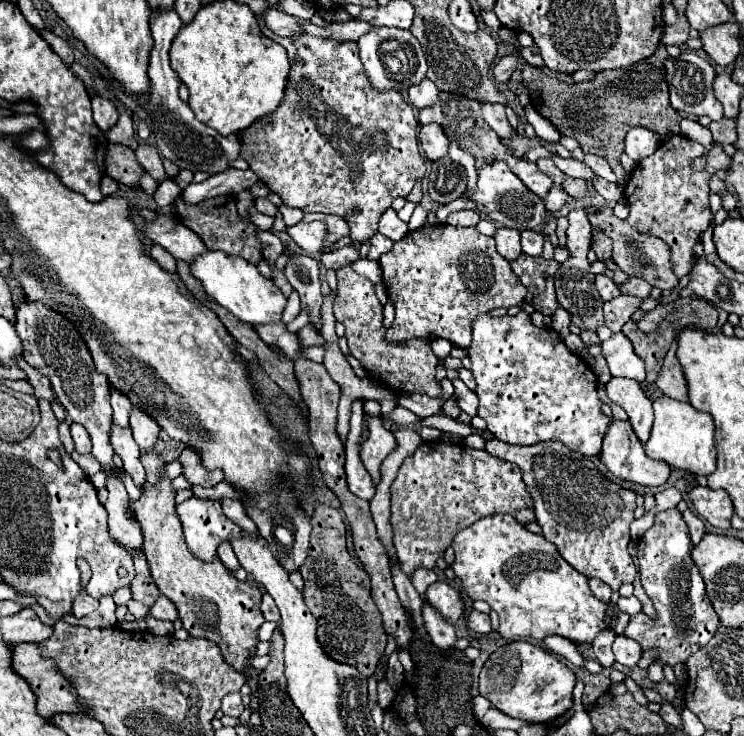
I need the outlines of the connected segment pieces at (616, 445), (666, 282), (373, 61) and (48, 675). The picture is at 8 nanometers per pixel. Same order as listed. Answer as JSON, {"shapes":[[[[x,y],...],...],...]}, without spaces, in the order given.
{"shapes":[[[[612,420],[612,424],[608,426],[608,432],[604,436],[600,460],[616,478],[626,480],[626,482],[634,482],[634,484],[642,484],[642,486],[662,486],[670,476],[670,464],[664,464],[660,460],[652,460],[646,456],[644,446],[638,440],[638,436],[634,434],[630,422]]],[[[610,208],[598,210],[588,214],[592,228],[602,228],[614,242],[614,250],[612,250],[612,260],[618,264],[618,268],[622,272],[626,272],[628,276],[638,276],[644,278],[650,286],[656,286],[660,290],[674,290],[680,282],[680,278],[674,274],[672,268],[672,260],[670,260],[670,248],[668,244],[664,244],[660,238],[656,236],[648,236],[642,232],[636,232],[626,220],[620,220],[614,216],[614,212]]],[[[374,28],[368,34],[360,36],[360,60],[364,64],[364,72],[374,90],[398,90],[406,94],[410,84],[420,84],[426,78],[426,58],[420,48],[420,42],[410,34],[410,30],[400,28]]],[[[14,644],[12,646],[12,668],[16,670],[16,674],[20,674],[30,684],[32,692],[38,698],[36,708],[42,718],[50,718],[58,712],[84,710],[84,706],[78,704],[78,698],[76,698],[72,686],[68,684],[68,680],[64,680],[64,676],[58,672],[58,668],[52,664],[52,660],[44,660],[40,656],[40,650],[36,644]]]]}

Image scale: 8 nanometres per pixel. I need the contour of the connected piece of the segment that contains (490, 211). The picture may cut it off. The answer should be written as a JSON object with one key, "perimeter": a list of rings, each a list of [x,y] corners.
{"perimeter":[[[490,162],[480,168],[476,194],[472,196],[472,200],[478,204],[478,210],[488,214],[490,220],[498,228],[542,230],[546,224],[546,218],[548,218],[548,210],[544,206],[544,200],[540,196],[536,196],[532,190],[528,190],[524,186],[524,182],[518,180],[516,174],[512,174],[504,162]]]}

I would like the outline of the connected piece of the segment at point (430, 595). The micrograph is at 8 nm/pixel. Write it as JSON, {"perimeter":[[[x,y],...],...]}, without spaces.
{"perimeter":[[[434,582],[426,590],[426,602],[436,608],[448,624],[456,624],[462,616],[462,602],[458,592],[446,582]]]}

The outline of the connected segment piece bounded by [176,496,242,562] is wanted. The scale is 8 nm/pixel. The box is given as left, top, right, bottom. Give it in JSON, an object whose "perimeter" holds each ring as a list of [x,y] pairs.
{"perimeter":[[[190,498],[176,506],[184,526],[184,538],[190,552],[202,562],[212,562],[218,556],[218,546],[226,540],[242,536],[242,530],[224,516],[218,500]]]}

